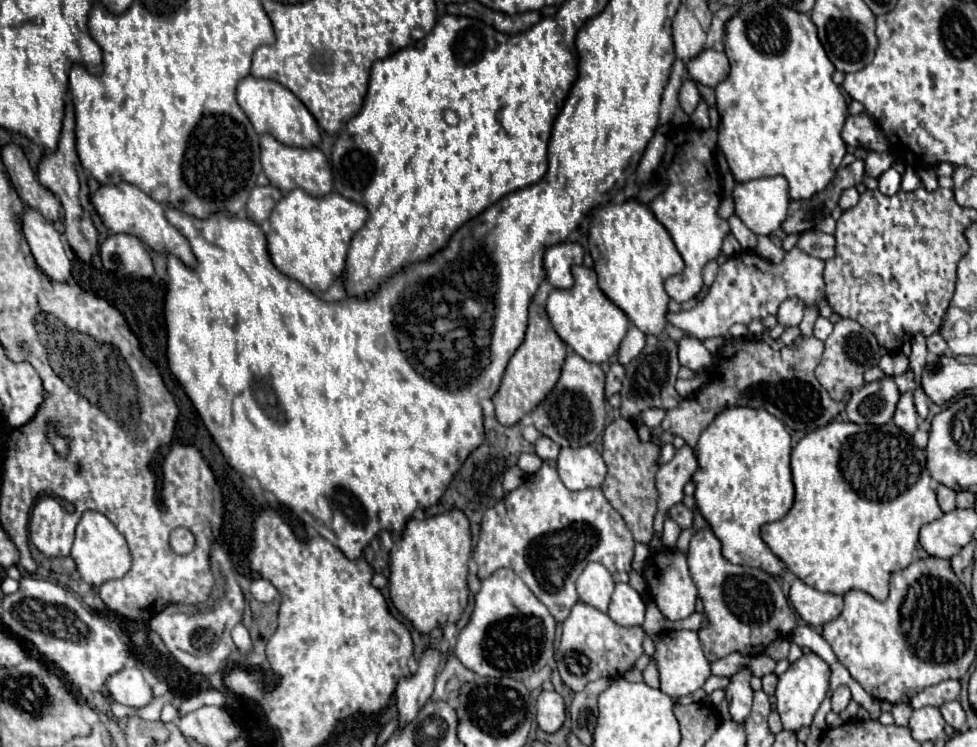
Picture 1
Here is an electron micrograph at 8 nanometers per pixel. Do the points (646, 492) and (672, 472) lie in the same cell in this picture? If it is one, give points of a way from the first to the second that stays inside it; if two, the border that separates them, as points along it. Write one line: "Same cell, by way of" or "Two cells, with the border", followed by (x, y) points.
Two cells, with the border (654, 535), (653, 524), (655, 516), (657, 514), (658, 501), (658, 491), (656, 490), (655, 477), (656, 472), (658, 472), (659, 470), (659, 465)

